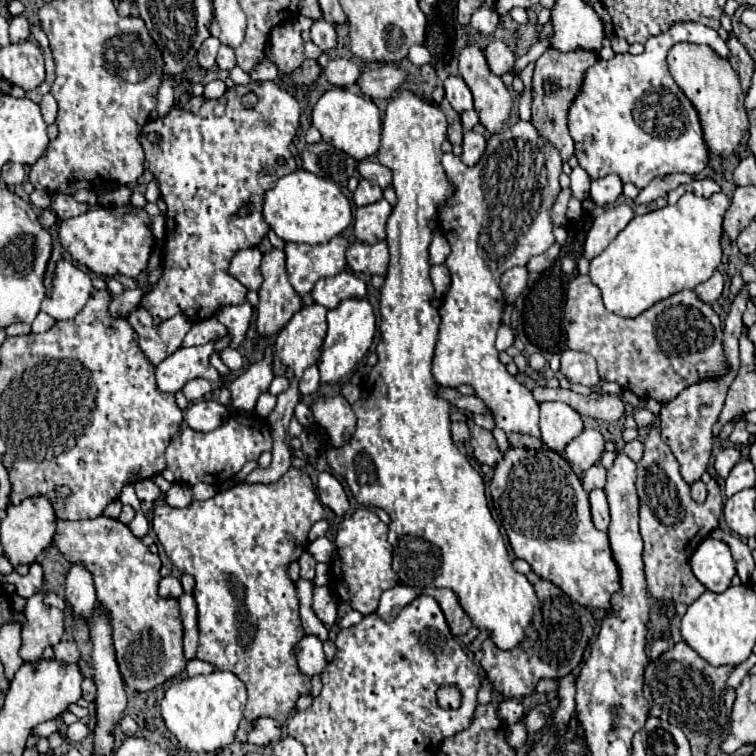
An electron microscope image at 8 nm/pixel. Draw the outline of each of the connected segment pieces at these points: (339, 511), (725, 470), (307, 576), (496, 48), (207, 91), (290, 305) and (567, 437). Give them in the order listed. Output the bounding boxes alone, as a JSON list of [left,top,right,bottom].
[[318,472,350,516],[714,448,740,480],[300,552,316,584],[486,40,516,76],[204,80,226,100],[258,248,302,334],[540,402,584,452]]

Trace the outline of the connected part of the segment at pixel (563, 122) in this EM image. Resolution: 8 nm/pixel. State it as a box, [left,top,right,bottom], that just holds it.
[532,48,598,160]

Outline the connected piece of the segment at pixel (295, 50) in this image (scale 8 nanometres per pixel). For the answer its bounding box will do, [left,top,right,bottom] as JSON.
[270,16,314,74]

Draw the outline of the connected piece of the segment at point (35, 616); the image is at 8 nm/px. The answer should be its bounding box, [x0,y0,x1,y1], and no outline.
[20,588,64,660]

